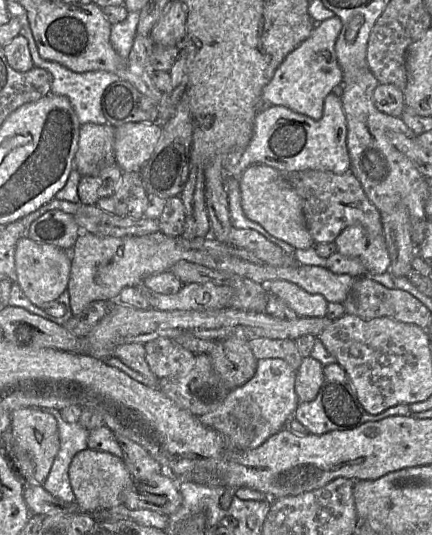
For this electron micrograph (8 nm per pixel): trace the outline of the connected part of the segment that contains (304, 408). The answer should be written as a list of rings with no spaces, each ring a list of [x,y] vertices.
[[[338,363],[324,366],[323,374],[324,382],[316,398],[311,402],[299,402],[293,413],[293,417],[312,434],[322,435],[336,430],[351,430],[367,422],[380,421],[391,416],[409,416],[411,413],[409,405],[400,404],[372,415],[359,402],[348,375]]]

